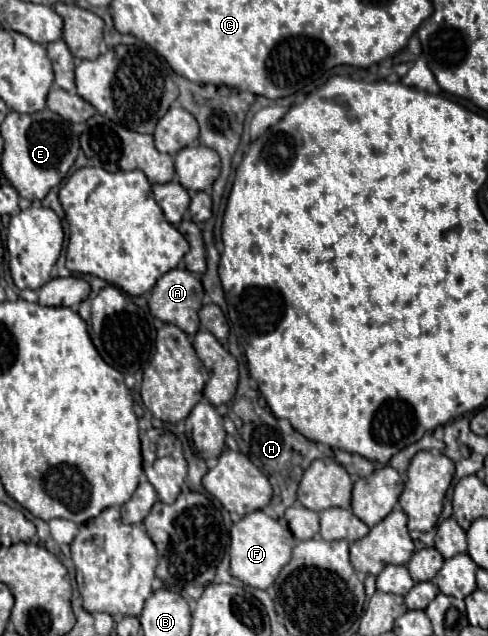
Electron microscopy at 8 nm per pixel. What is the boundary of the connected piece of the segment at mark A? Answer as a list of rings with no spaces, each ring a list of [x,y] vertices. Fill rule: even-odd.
[[[177,267],[155,283],[149,297],[149,309],[157,319],[181,327],[187,335],[195,335],[199,331],[197,311],[203,305],[201,301],[201,281],[191,271]]]

